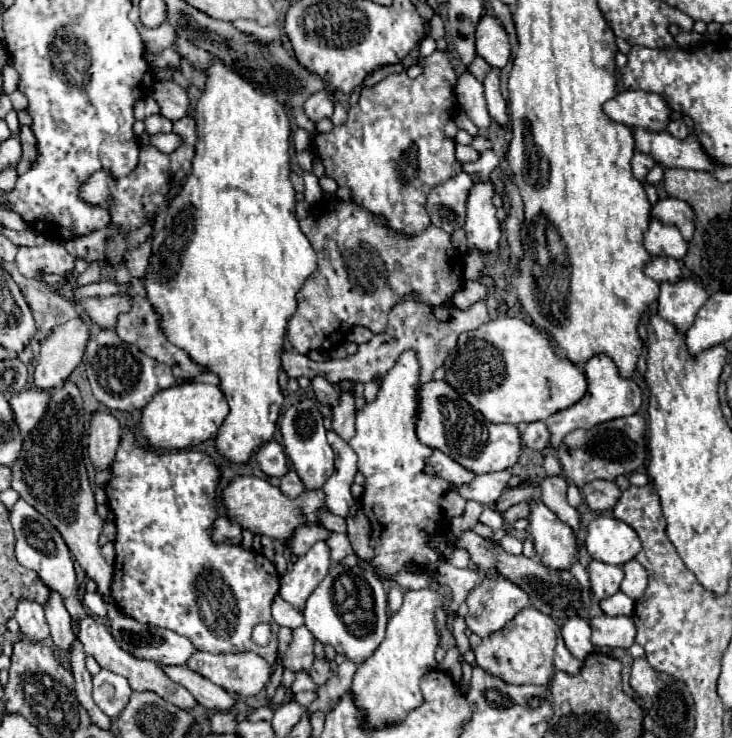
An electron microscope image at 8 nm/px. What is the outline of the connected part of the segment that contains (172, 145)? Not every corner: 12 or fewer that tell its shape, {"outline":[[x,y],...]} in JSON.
{"outline":[[155,134],[143,136],[141,146],[153,144],[157,150],[169,154],[181,146],[181,136]]}

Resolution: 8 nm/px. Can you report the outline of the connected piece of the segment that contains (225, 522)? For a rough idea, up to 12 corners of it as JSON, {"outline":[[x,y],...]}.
{"outline":[[229,518],[213,524],[213,542],[241,544],[241,528]]}

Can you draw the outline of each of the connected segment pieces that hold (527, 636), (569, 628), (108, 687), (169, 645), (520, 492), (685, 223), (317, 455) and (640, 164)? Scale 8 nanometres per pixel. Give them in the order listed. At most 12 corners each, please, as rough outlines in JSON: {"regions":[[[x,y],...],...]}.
{"regions":[[[525,608],[483,638],[477,664],[509,684],[549,684],[557,624]],[[569,618],[561,636],[569,652],[587,658],[593,652],[591,626]],[[109,670],[93,676],[93,700],[109,718],[121,714],[131,686]],[[107,606],[115,642],[139,660],[185,664],[195,650],[173,630]],[[539,486],[509,488],[497,502],[495,510],[505,512],[517,502],[539,500]],[[661,198],[653,218],[693,238],[693,210],[687,202]],[[313,398],[289,406],[279,430],[305,490],[333,474],[323,416]],[[643,152],[633,154],[631,168],[639,182],[655,166]]]}

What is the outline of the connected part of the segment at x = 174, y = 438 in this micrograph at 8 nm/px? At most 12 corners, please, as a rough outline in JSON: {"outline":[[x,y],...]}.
{"outline":[[181,384],[141,410],[151,448],[187,450],[229,414],[219,386]]}

